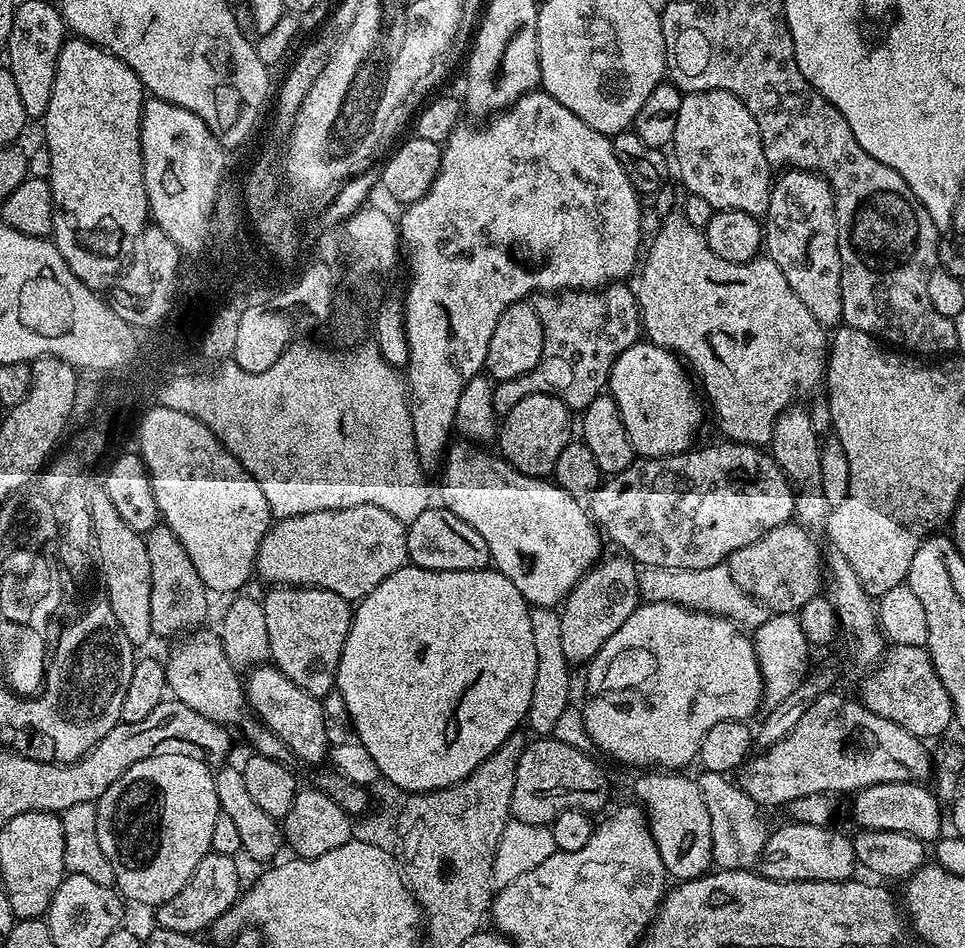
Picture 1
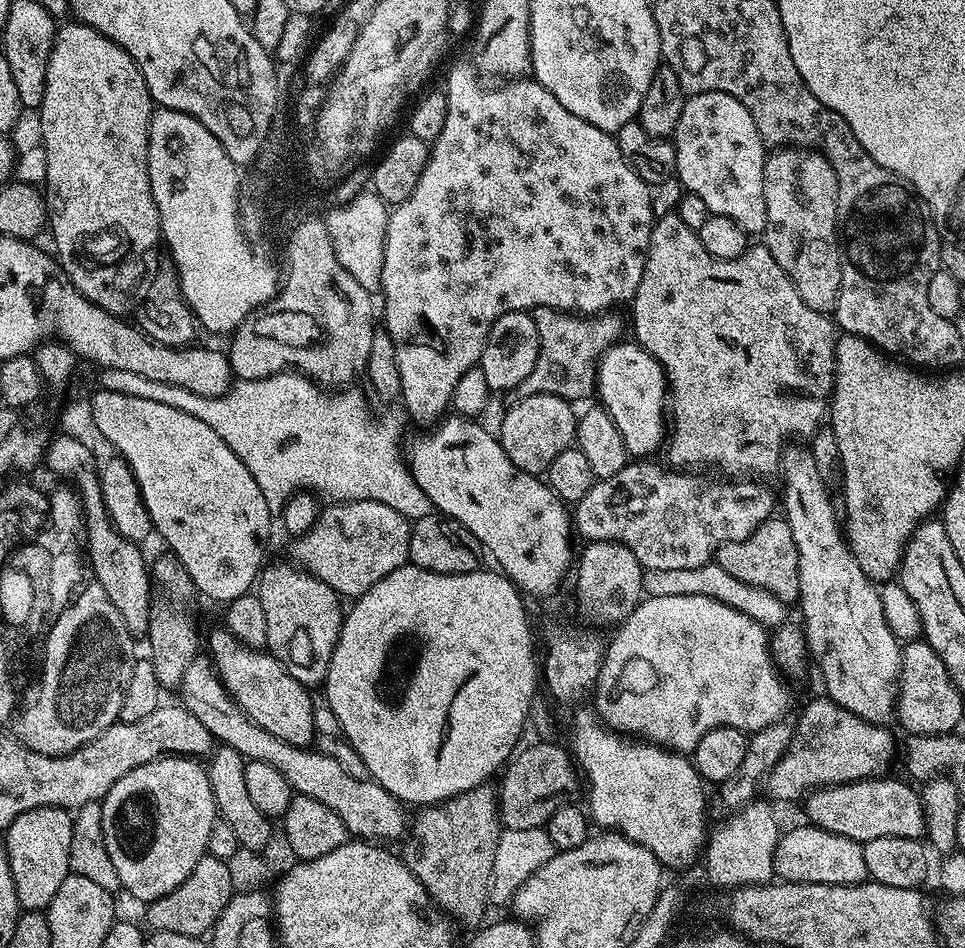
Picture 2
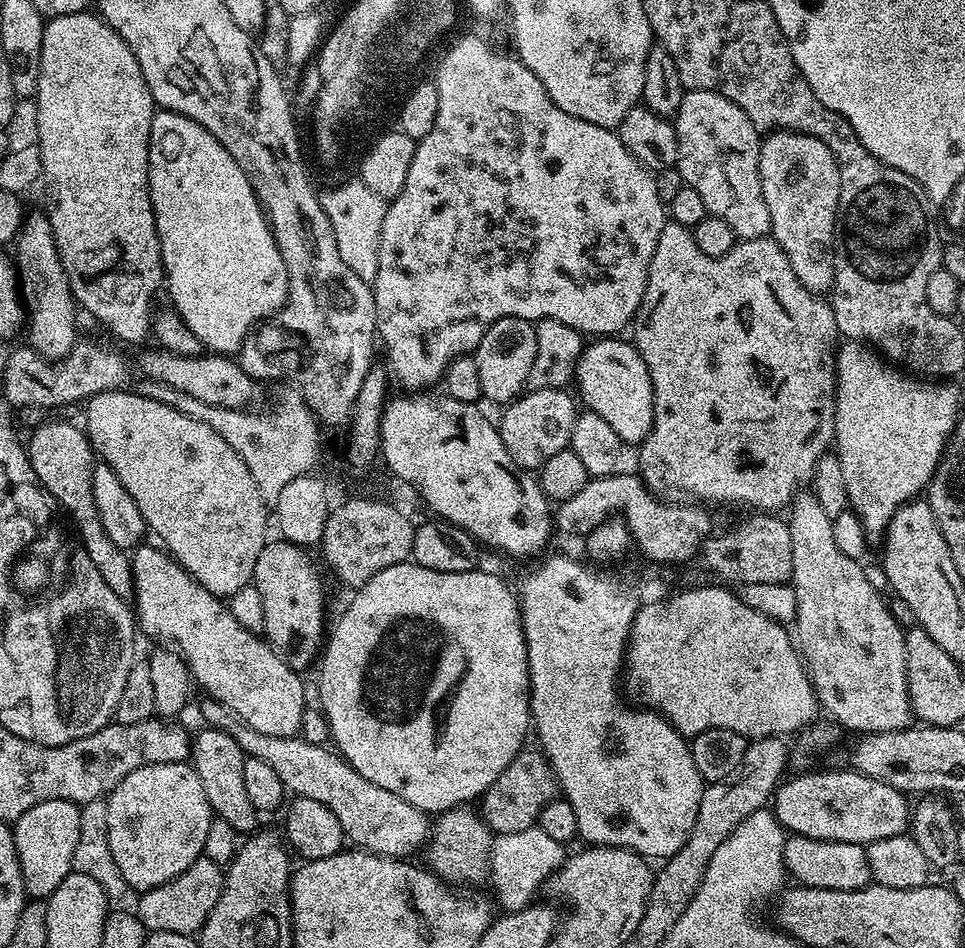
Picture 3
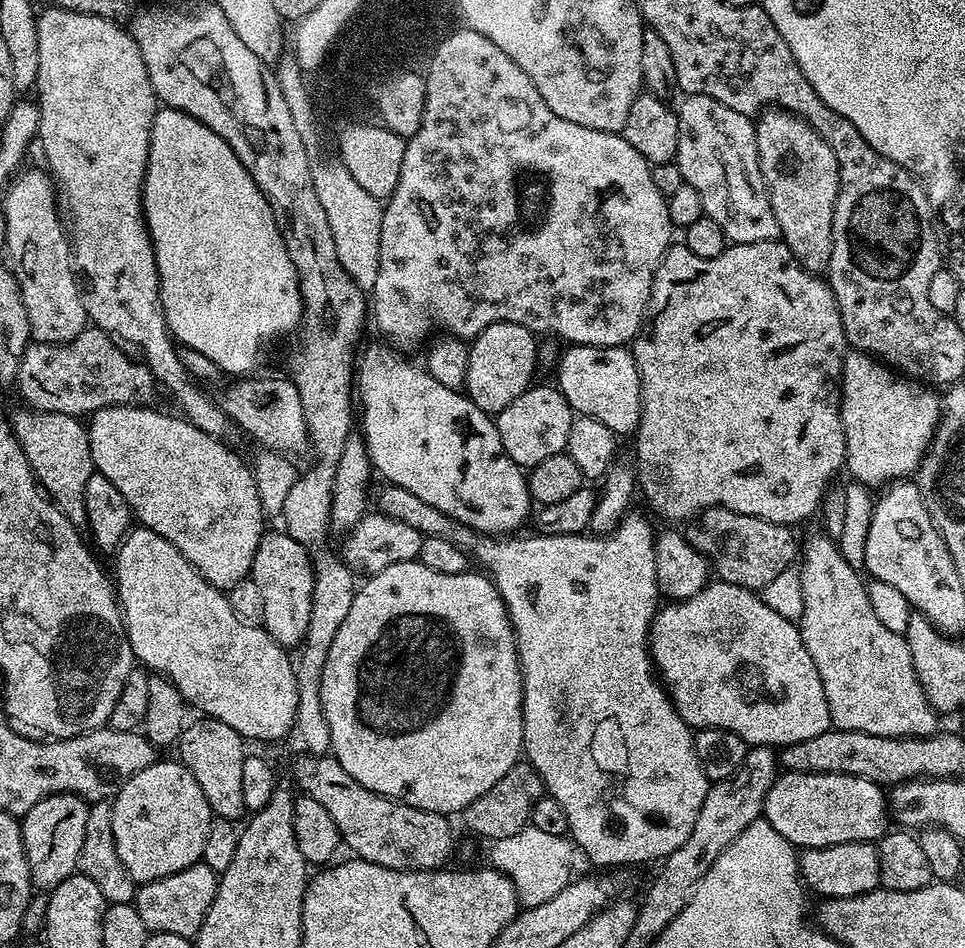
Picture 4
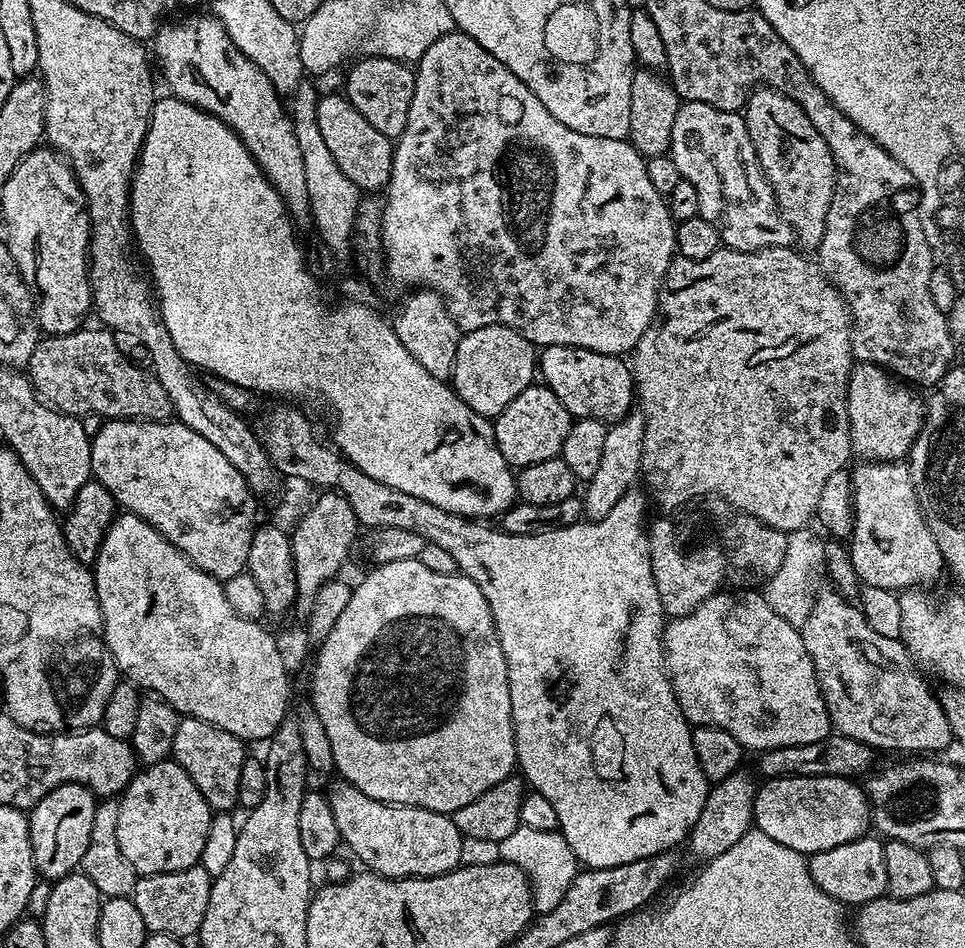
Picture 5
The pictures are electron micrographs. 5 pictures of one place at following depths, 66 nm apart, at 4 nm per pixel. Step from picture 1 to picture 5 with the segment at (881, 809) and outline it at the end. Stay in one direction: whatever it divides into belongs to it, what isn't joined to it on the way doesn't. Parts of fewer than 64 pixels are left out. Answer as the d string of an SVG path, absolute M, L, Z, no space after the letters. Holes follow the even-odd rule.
M783 776L765 779L754 798L755 831L805 854L834 850L846 842L859 840L869 831L872 810L863 787L846 776Z

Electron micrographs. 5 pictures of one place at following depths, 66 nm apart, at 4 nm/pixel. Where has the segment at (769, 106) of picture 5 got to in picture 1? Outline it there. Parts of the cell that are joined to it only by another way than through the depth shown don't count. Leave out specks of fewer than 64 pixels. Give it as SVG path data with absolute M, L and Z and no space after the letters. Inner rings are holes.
M789 168L775 177L768 214L762 224L762 244L767 259L776 263L782 274L786 274L790 290L802 298L802 306L814 314L825 330L835 329L844 318L842 262L838 250L834 194L819 172Z

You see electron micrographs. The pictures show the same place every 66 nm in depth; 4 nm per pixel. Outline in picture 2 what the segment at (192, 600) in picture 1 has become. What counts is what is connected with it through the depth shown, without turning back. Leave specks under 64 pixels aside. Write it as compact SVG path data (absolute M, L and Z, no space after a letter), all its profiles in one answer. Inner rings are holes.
M163 554L150 564L150 575L154 585L152 609L150 610L150 626L146 643L152 647L150 659L154 666L154 674L158 674L161 689L179 689L182 678L190 666L190 662L198 655L196 649L196 616L192 613L192 599L198 593L188 571L177 562L175 556Z

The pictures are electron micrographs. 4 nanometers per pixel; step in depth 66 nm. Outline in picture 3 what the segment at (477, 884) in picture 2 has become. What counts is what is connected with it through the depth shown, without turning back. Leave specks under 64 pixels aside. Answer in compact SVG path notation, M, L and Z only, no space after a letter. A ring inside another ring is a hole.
M461 806L459 808L451 808L449 812L439 813L435 817L434 823L431 825L431 835L428 837L426 845L426 853L428 852L427 867L439 876L445 884L449 886L464 886L460 884L480 884L489 879L492 867L490 866L490 858L492 857L492 841L494 834L488 829L488 823L479 811L472 806Z

